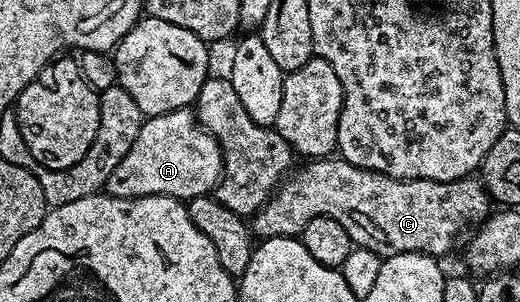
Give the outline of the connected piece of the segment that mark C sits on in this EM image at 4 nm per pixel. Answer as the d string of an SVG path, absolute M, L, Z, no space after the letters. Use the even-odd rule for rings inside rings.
M315 158L304 164L307 164L304 168L296 167L275 189L267 203L250 217L249 227L256 237L265 240L295 238L303 233L309 222L313 222L313 218L328 216L337 218L337 222L349 230L352 245L373 250L384 258L406 252L424 252L426 256L443 258L454 246L455 239L467 227L470 229L482 224L493 208L482 179L474 175L463 176L453 182L394 180L392 176L353 166L342 158Z

